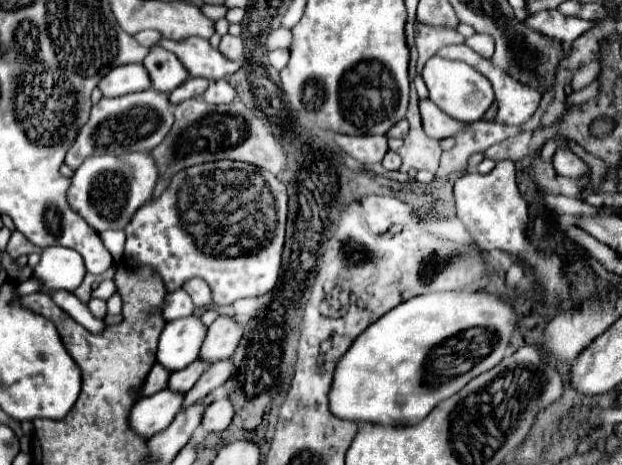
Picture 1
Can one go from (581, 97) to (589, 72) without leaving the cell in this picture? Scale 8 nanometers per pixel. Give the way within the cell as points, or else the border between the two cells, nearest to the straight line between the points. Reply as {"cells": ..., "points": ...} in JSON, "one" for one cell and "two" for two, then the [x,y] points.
{"cells":"two","points":[[574,92],[582,90],[583,88],[589,86],[591,82],[594,82],[596,79],[599,79]]}

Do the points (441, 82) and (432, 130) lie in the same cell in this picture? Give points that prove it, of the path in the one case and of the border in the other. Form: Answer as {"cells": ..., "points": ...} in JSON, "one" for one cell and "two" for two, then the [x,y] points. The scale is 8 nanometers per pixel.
{"cells":"two","points":[[428,99],[432,100],[441,110],[449,114],[451,118],[466,122],[468,125]]}

